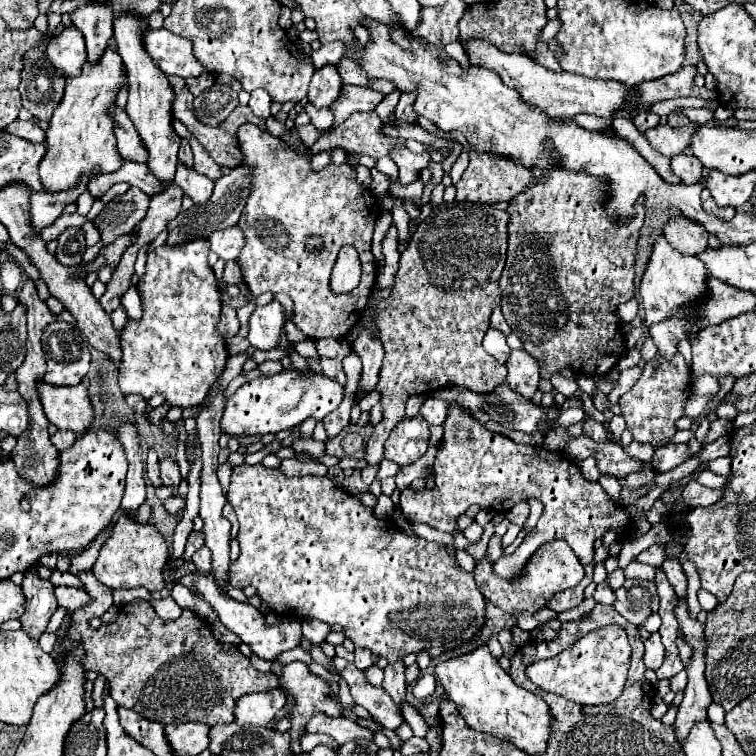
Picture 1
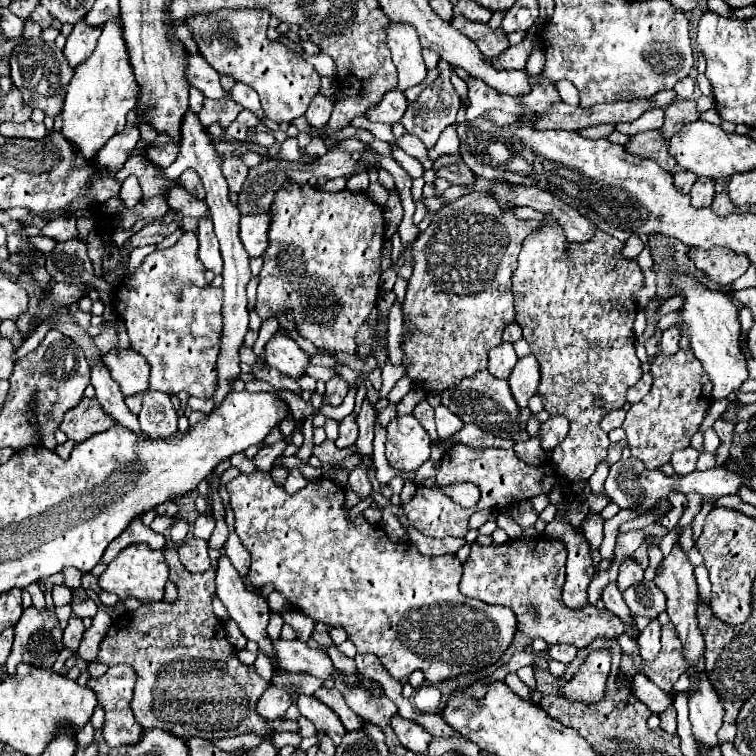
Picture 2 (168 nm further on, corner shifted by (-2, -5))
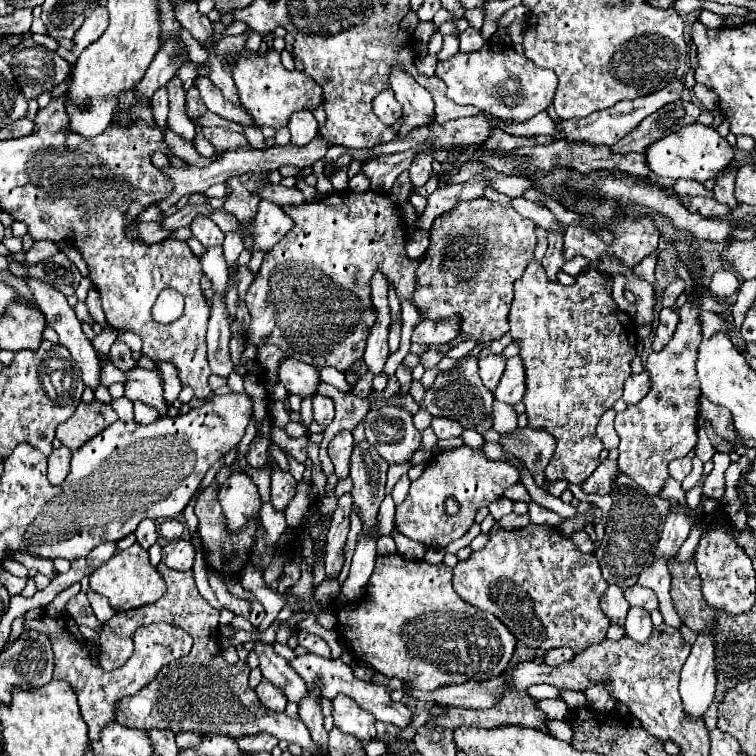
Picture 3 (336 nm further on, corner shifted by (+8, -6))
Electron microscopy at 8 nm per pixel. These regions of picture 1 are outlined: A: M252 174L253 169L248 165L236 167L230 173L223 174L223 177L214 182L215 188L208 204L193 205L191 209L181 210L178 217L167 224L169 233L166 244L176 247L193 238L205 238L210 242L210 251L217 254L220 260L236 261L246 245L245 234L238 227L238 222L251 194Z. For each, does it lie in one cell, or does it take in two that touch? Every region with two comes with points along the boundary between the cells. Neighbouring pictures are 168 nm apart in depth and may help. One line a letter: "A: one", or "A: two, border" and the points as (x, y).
A: two, border (237, 225), (232, 224), (214, 230), (208, 238)

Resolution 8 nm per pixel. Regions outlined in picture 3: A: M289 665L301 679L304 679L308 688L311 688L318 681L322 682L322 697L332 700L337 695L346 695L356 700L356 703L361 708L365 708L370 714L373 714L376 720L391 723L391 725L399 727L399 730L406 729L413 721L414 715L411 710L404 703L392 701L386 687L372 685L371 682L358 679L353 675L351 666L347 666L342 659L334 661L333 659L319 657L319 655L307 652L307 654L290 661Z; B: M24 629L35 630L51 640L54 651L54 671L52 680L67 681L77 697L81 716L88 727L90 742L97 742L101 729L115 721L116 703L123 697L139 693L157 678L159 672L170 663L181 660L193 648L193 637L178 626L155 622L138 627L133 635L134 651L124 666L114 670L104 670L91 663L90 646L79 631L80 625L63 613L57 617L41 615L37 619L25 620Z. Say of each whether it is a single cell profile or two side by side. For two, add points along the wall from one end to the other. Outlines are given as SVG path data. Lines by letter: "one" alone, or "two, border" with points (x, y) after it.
A: one
B: one

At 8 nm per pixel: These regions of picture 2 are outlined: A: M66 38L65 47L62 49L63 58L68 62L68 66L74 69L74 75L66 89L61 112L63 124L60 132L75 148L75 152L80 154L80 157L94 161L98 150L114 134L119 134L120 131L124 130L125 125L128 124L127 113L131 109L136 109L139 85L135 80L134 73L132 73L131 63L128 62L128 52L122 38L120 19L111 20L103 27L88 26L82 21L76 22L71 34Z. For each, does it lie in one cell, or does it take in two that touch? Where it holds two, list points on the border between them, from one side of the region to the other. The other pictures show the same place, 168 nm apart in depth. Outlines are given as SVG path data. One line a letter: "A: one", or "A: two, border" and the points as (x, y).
A: two, border (102, 27), (96, 45), (90, 54), (74, 69)

